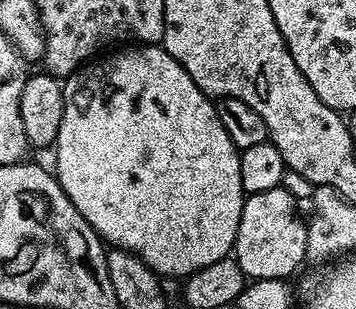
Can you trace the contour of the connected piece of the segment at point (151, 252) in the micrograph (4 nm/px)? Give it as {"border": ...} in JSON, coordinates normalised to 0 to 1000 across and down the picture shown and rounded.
{"border":[[[410,142],[351,155],[360,155],[351,168],[326,168],[317,181],[284,178],[239,204],[177,262],[180,353],[171,414],[163,421],[152,469],[157,489],[152,566],[180,625],[197,641],[197,654],[208,654],[219,693],[242,706],[242,718],[270,748],[295,793],[340,803],[348,816],[374,816],[452,896],[525,900],[579,861],[601,861],[601,848],[643,838],[646,819],[660,806],[669,718],[680,706],[680,667],[691,644],[691,628],[680,615],[674,492],[657,472],[657,460],[646,460],[646,434],[635,434],[635,417],[624,411],[604,333],[551,275],[545,252],[534,252],[534,239],[511,227],[506,204],[458,149]]]}

